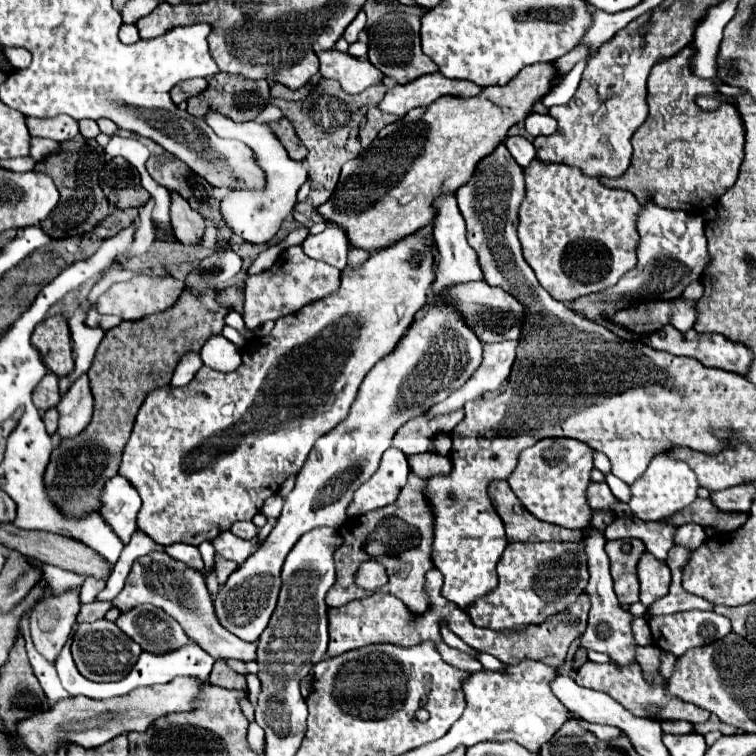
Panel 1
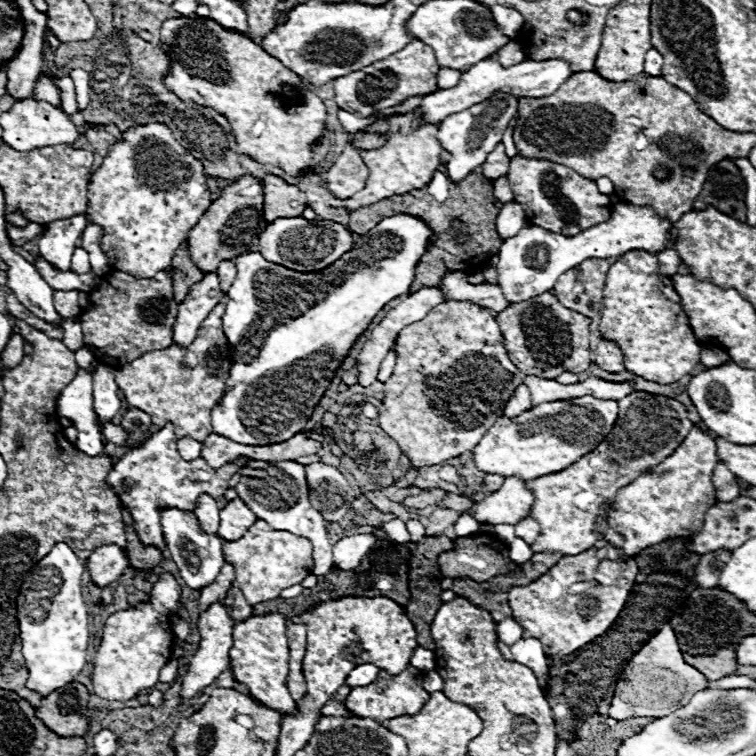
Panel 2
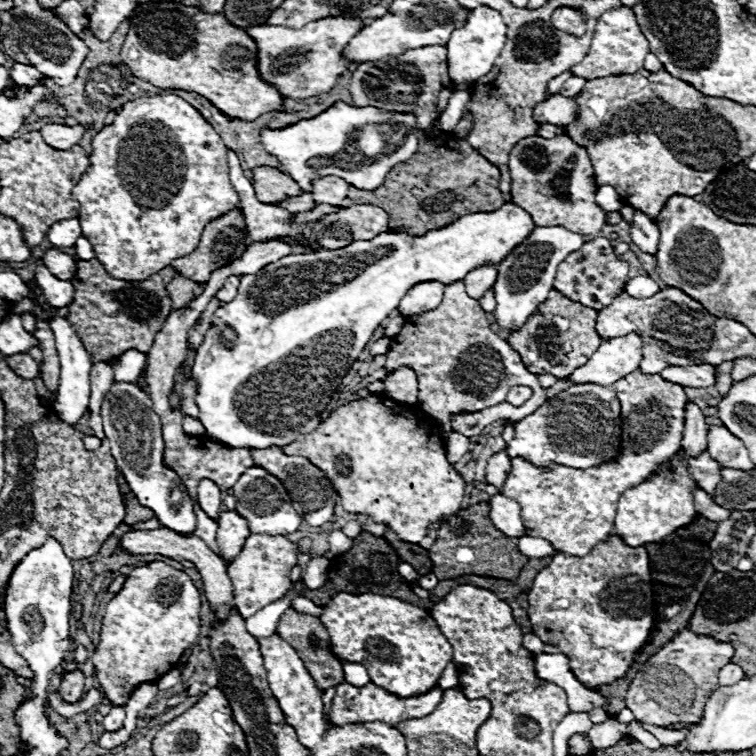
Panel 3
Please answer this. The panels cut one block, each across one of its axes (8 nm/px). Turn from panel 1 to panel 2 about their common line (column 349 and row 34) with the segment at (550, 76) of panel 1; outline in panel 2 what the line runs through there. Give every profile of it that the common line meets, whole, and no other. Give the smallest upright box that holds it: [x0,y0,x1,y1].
[162,18,326,176]

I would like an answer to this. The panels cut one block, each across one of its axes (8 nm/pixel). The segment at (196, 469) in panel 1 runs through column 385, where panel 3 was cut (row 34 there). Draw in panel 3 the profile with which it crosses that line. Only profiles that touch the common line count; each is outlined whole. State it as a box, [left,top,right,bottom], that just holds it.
[246,16,366,98]

